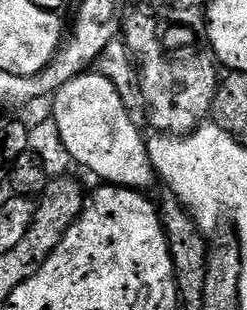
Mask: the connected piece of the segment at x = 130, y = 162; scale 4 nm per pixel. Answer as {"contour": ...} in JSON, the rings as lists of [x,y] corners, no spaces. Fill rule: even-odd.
{"contour":[[[88,71],[63,85],[51,102],[51,119],[59,128],[61,140],[77,166],[87,168],[108,185],[147,190],[152,182],[154,184],[155,173],[146,139],[141,136],[130,109],[111,80],[96,71]]]}

